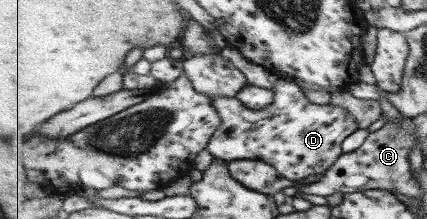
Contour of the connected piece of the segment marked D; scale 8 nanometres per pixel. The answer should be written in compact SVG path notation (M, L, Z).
M278 79L273 102L262 109L247 108L237 97L220 96L212 103L222 116L222 126L214 132L207 150L214 158L228 161L263 160L288 180L298 181L324 175L343 156L341 145L360 124L346 109L330 102L312 104L292 80Z

